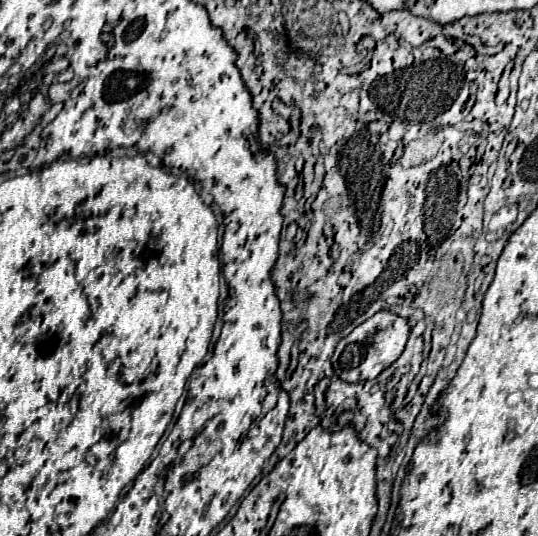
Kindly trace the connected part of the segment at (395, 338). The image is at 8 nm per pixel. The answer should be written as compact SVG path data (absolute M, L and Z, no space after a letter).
M390 310L376 312L374 316L370 316L366 322L356 326L346 338L338 342L336 352L332 356L334 372L346 382L374 380L384 368L394 364L398 356L404 352L408 334L410 334L410 324L406 318L392 314Z

